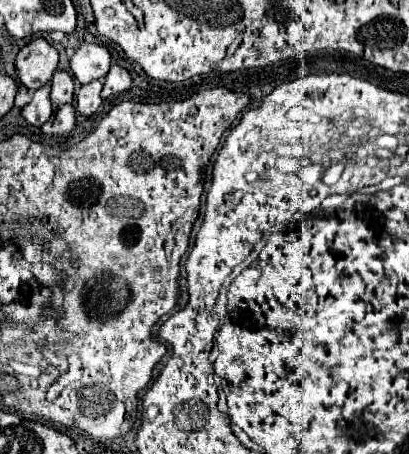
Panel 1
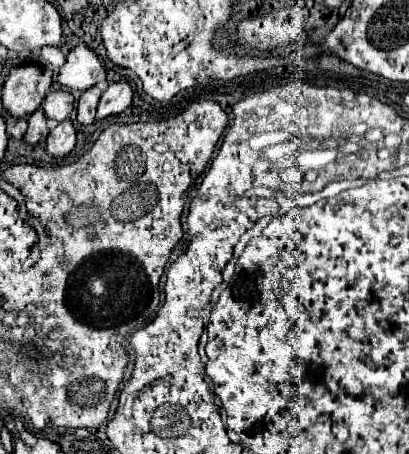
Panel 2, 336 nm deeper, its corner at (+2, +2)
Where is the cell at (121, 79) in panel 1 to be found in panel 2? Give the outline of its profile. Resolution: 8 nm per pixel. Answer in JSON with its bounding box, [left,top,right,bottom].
[96,80,132,118]

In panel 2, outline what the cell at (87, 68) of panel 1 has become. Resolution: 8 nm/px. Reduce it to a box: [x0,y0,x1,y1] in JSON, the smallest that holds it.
[58,44,106,92]

